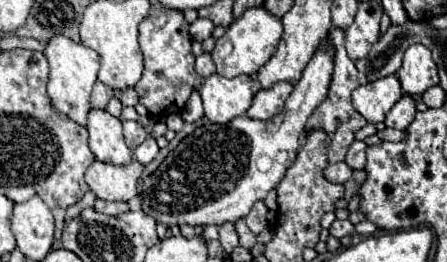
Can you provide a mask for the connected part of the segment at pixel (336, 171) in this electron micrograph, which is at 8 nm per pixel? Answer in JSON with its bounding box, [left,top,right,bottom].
[324,162,352,184]

